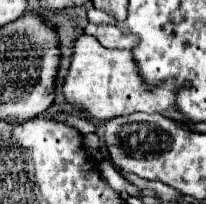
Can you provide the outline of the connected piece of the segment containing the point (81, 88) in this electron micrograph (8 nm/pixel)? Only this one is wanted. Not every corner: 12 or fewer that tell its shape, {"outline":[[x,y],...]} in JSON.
{"outline":[[88,35],[62,91],[90,119],[144,111],[190,123],[176,85],[144,89],[130,51]]}

